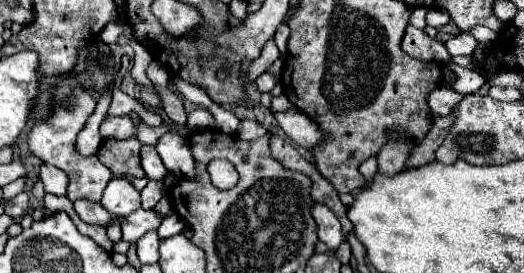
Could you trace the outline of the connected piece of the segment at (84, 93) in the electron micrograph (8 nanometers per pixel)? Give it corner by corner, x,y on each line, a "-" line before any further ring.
61,81
61,87
55,95
55,107
53,107
53,117
47,119
45,123
37,123
31,133
29,133
29,147
31,151
41,157
43,161
63,169
69,175
69,187
67,187
67,197
71,201
87,197
93,201
99,201
103,197
103,191
107,183
111,181
113,173
107,171
107,167
97,159
97,155
91,157
81,157
75,153
75,135
81,131
83,123
87,117
93,113
97,101
93,93
75,81

